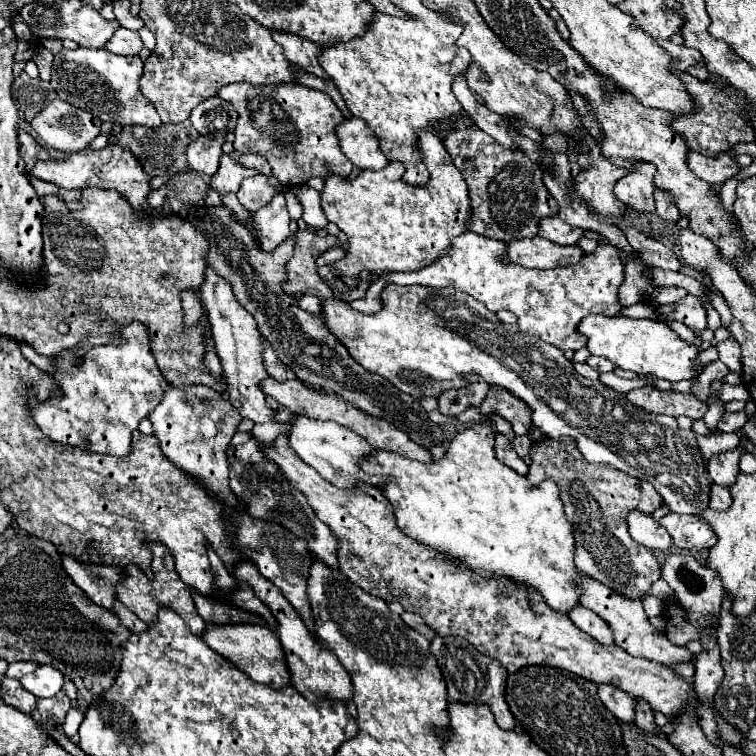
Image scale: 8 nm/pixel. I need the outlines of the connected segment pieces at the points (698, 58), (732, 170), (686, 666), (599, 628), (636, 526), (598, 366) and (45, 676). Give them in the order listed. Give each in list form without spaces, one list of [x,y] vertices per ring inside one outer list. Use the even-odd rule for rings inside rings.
[[[658,41],[672,57],[672,67],[676,71],[690,71],[692,67],[696,67],[696,63],[702,63],[702,55],[696,49],[688,49],[684,45],[674,45],[672,41]]]
[[[688,151],[686,163],[688,163],[690,171],[706,183],[724,183],[740,171],[740,167],[734,163],[734,157],[730,155],[730,151],[720,151],[714,157],[700,155],[698,151]]]
[[[676,663],[670,669],[680,677],[684,677],[686,681],[694,681],[694,663]]]
[[[578,605],[578,607],[574,607],[568,613],[568,617],[572,619],[574,625],[578,625],[584,633],[590,633],[590,637],[594,637],[596,641],[600,641],[604,645],[612,645],[614,643],[612,641],[612,631],[610,631],[608,623],[602,617],[594,615],[590,609]]]
[[[638,511],[630,513],[628,515],[628,527],[630,527],[632,539],[638,541],[640,545],[648,547],[650,551],[664,553],[664,555],[674,551],[670,535],[650,515],[644,515],[644,513],[638,513]]]
[[[588,357],[588,361],[586,361],[592,369],[596,369],[598,373],[606,373],[606,371],[612,371],[614,369],[614,363],[610,363],[608,359],[604,359],[604,357]]]
[[[40,665],[34,673],[24,675],[20,683],[26,691],[30,691],[36,697],[54,697],[62,689],[64,675],[50,665]]]

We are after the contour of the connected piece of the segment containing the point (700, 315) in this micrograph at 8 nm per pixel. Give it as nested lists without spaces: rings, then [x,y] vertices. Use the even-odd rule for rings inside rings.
[[[686,295],[684,299],[680,299],[672,305],[654,305],[654,313],[666,325],[672,321],[680,321],[696,333],[706,329],[706,311],[704,311],[700,299],[694,295]]]

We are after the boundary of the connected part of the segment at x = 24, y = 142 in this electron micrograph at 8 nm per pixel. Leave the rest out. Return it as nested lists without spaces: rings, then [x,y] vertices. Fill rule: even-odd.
[[[18,129],[18,149],[20,149],[20,157],[26,163],[26,169],[32,169],[36,161],[42,161],[48,157],[48,151],[26,131]]]

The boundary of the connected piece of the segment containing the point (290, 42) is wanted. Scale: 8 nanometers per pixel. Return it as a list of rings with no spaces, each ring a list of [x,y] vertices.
[[[272,31],[272,39],[282,45],[286,59],[290,59],[292,63],[302,65],[308,73],[326,79],[328,75],[322,71],[322,67],[318,65],[318,51],[320,47],[316,43],[312,43],[306,37],[300,35],[292,35],[292,33],[284,33],[284,31]]]

